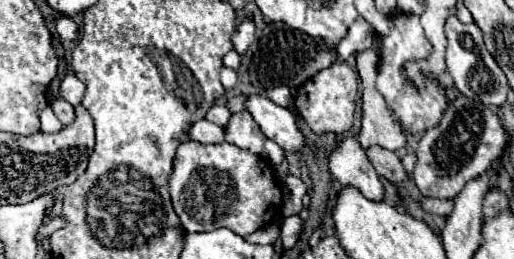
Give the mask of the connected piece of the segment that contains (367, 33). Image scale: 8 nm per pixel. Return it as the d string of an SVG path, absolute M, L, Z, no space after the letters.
M357 18L357 22L349 28L347 36L343 38L343 42L337 46L337 64L343 64L347 62L347 58L353 54L353 52L359 52L359 50L365 50L371 46L371 40L373 40L373 28L363 20L363 18Z

